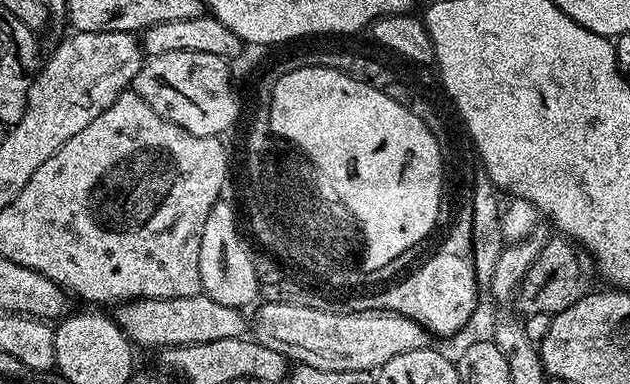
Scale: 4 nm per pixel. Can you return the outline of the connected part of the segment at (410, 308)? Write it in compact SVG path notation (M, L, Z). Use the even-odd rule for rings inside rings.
M472 203L464 206L457 223L450 227L451 241L439 243L440 255L435 254L432 262L424 267L420 274L408 282L402 294L402 302L378 302L374 298L354 301L356 306L375 306L378 312L391 312L409 318L421 325L429 334L437 339L448 338L456 334L472 318L476 310L476 269L474 268L474 252L472 251Z

